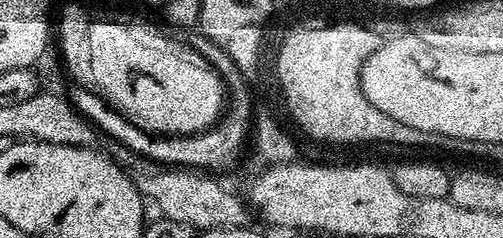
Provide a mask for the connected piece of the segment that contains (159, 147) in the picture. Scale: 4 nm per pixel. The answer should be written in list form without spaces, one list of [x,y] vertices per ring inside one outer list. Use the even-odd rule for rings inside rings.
[[[192,31],[187,34],[186,44],[193,49],[210,67],[216,70],[217,75],[224,83],[226,90],[226,104],[220,114],[220,118],[210,128],[204,129],[201,133],[191,133],[185,137],[170,137],[147,133],[134,123],[124,118],[123,113],[116,112],[99,92],[88,87],[76,87],[78,89],[70,93],[70,100],[81,114],[97,130],[105,129],[116,141],[121,141],[128,149],[149,157],[152,161],[161,161],[159,164],[164,167],[179,167],[193,171],[216,171],[212,169],[228,169],[244,153],[244,144],[249,144],[254,133],[254,104],[252,105],[252,93],[248,90],[250,81],[244,77],[238,69],[238,64],[228,54],[227,48],[221,42],[211,41],[199,31]]]

